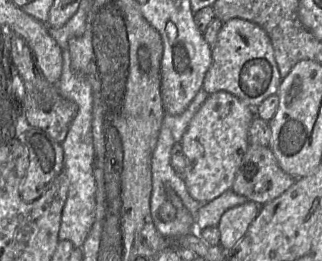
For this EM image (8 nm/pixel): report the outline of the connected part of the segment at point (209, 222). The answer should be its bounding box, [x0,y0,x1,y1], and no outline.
[196,189,249,230]

